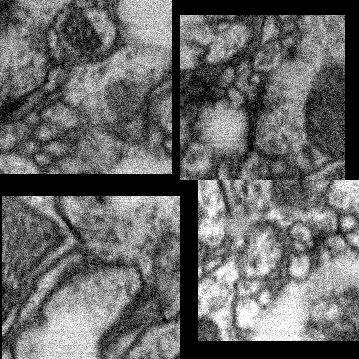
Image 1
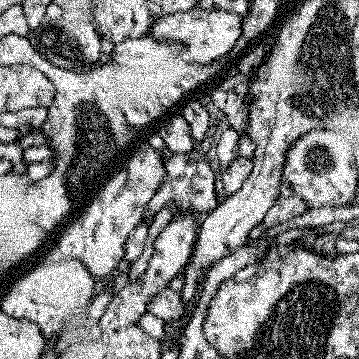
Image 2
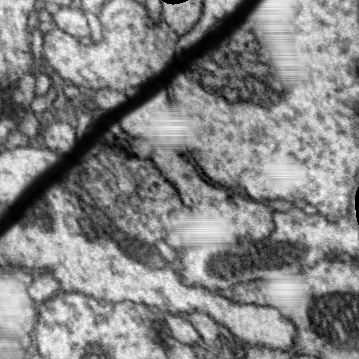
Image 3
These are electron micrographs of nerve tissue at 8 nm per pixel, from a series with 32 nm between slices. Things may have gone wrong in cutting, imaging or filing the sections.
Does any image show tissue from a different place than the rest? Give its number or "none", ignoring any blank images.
3

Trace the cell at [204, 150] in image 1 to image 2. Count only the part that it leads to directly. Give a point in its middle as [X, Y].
[174, 132]

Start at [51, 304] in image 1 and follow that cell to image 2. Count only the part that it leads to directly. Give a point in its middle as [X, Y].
[44, 297]

